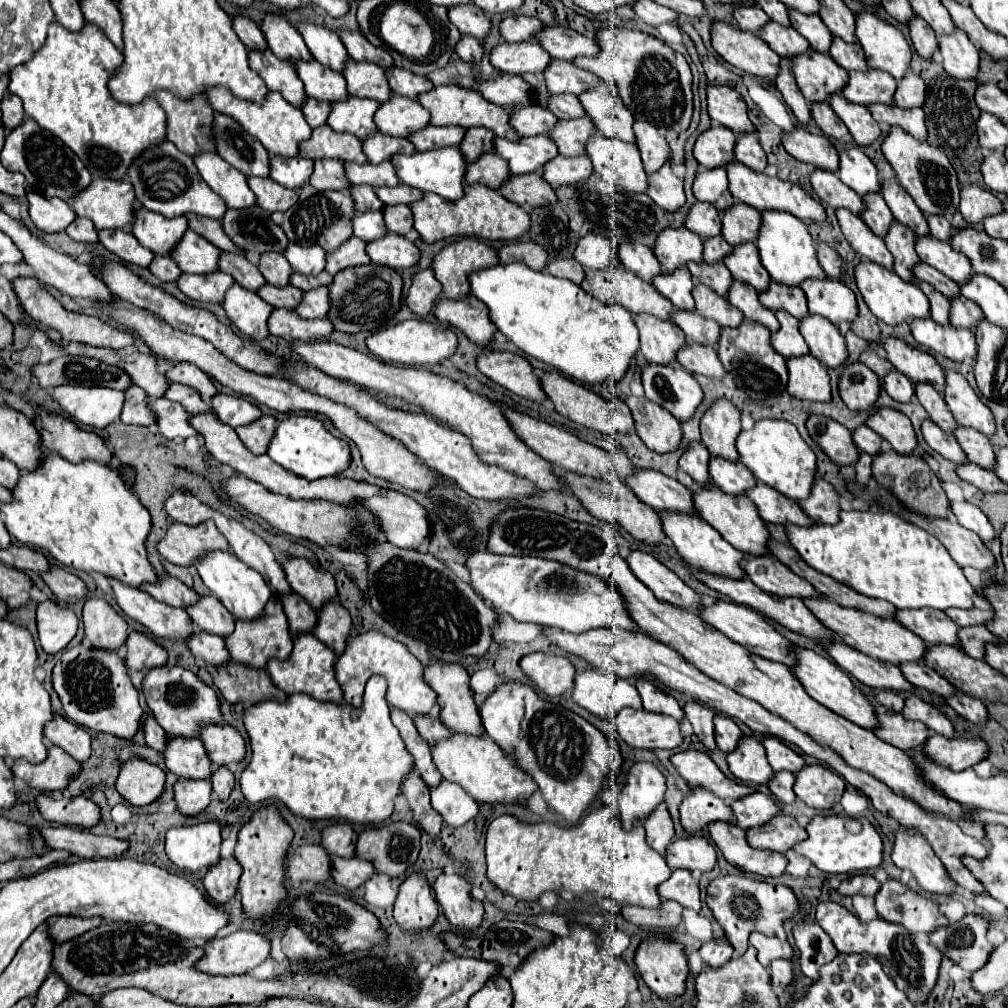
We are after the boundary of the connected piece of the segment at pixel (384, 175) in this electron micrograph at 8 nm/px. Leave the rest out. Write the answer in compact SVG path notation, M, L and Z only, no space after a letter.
M383 161L381 165L373 165L373 163L345 163L345 175L349 179L351 185L371 185L371 187L379 187L379 185L397 185L399 179L395 175L395 169L389 161Z

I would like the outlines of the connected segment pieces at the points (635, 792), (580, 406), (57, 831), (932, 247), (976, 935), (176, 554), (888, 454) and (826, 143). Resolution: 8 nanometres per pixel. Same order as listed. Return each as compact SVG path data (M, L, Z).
M635 763L625 775L619 791L619 811L625 829L633 827L635 819L645 819L665 795L665 775L653 763Z
M549 371L541 377L541 387L545 391L545 395L551 399L553 407L557 413L561 413L563 417L569 417L571 421L579 423L579 425L585 425L585 427L591 427L595 431L601 431L601 433L609 433L609 435L615 435L615 433L629 433L635 425L633 425L633 419L631 419L631 413L629 413L629 407L619 401L619 399L603 399L601 395L595 395L593 391L585 389L583 385L577 385L573 383L571 379L559 375L557 371Z
M37 827L41 839L49 849L67 849L81 859L121 857L127 851L127 843L115 837L97 837L73 827Z
M917 237L915 251L923 263L945 273L959 285L965 283L973 273L971 261L963 253L955 251L947 241L937 241L935 237Z
M969 913L961 921L931 933L929 941L967 973L975 973L987 963L993 951L993 945L987 939L989 923L987 917Z
M211 519L195 527L173 521L165 537L157 543L157 551L163 559L185 567L191 567L193 561L209 549L229 549L225 537L217 531Z
M893 449L879 451L877 455L873 455L871 471L873 471L873 479L881 487L889 489L905 507L909 507L909 511L929 515L929 517L949 517L949 499L941 489L941 481L927 467L923 459L913 455L899 455Z
M797 127L791 133L783 133L781 143L789 155L793 155L799 161L811 163L815 167L827 169L827 171L837 171L837 161L839 153L833 147L833 143L825 135L813 135L805 131L803 127Z

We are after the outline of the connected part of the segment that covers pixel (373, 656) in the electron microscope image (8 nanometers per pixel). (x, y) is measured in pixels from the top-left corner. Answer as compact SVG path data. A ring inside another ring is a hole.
M365 631L359 635L349 637L345 651L337 657L335 663L335 679L343 689L345 701L355 707L363 701L363 689L367 679L377 673L387 679L387 701L389 705L395 705L409 715L427 715L431 707L437 703L435 693L431 687L423 681L423 665L407 651L407 647L379 631Z

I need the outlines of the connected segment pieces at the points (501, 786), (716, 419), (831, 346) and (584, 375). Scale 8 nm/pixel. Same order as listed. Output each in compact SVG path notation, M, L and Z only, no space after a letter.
M451 731L447 739L441 739L431 747L431 755L441 775L449 781L457 781L479 803L527 801L537 789L535 781L519 765L515 765L515 761L509 759L507 753L485 733L475 737Z
M717 399L701 417L703 445L715 457L737 461L739 459L735 451L737 433L741 433L739 409L727 399Z
M809 313L809 317L805 315L799 321L799 329L813 357L817 357L825 367L837 369L847 361L845 339L831 321Z
M499 263L469 273L469 285L471 293L489 307L491 321L509 341L571 379L583 383L617 381L639 351L639 333L631 313L621 305L601 303L567 279L533 271L525 263Z

